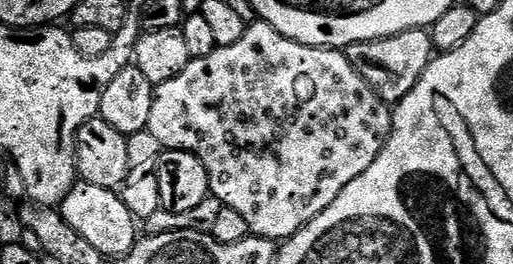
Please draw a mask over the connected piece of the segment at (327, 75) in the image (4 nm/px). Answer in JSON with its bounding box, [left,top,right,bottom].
[147,19,393,242]

